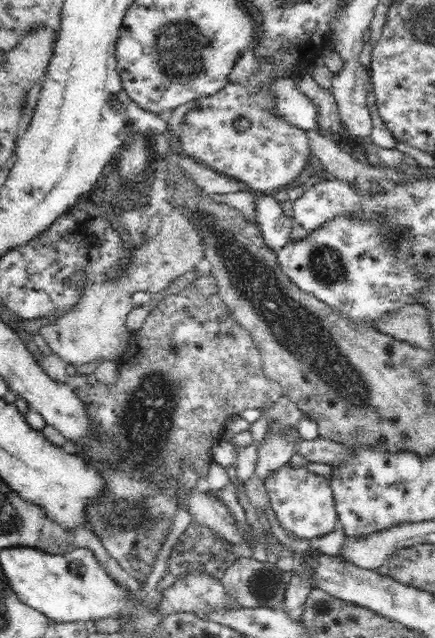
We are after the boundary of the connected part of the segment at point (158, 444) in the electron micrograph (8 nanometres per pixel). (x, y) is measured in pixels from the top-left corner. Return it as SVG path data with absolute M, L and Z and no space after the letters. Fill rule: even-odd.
M210 273L200 277L194 285L186 287L178 295L168 295L158 303L158 307L146 317L142 329L138 333L138 355L134 361L126 363L120 369L120 379L114 383L98 381L94 385L78 387L76 397L84 405L84 413L88 419L88 429L80 437L80 441L68 441L66 449L84 459L88 465L100 473L104 487L102 493L84 503L84 515L88 519L90 529L100 537L110 557L114 557L128 575L132 575L140 587L154 569L160 547L164 545L166 535L174 523L174 513L180 507L180 481L184 479L184 465L192 467L194 477L200 477L204 485L212 465L212 447L220 441L220 431L226 431L226 423L230 417L244 413L246 409L274 405L278 401L278 389L264 377L262 373L262 357L244 327L240 327L228 305L220 297L220 285L216 277ZM92 441L112 443L116 449L116 459L96 457L92 453ZM130 513L138 513L136 519L126 521Z

